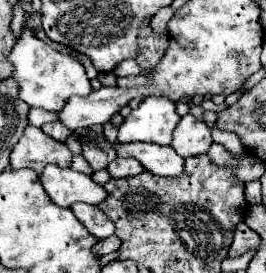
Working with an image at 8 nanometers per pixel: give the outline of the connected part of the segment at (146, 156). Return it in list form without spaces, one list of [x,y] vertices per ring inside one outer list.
[[[133,142],[133,144],[115,144],[117,156],[137,158],[143,168],[157,176],[179,176],[185,170],[185,158],[179,156],[171,146],[159,146],[149,142]]]

